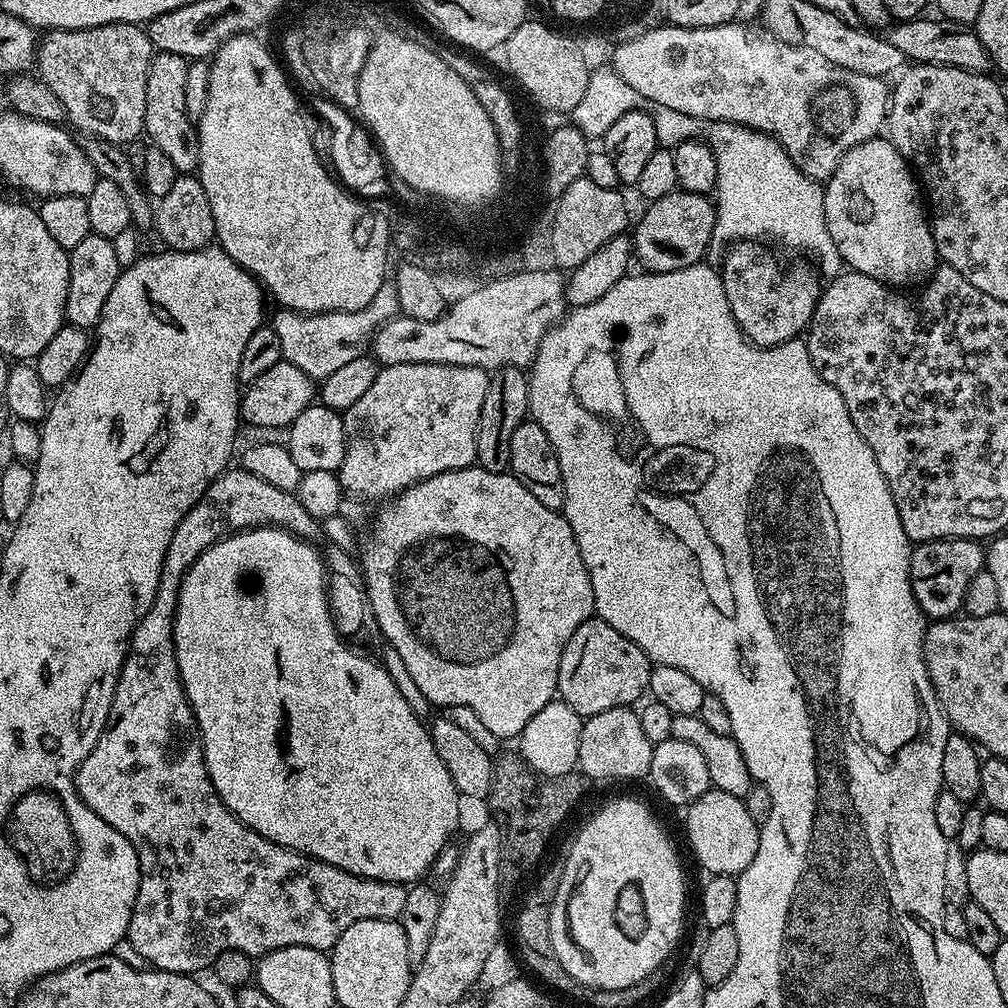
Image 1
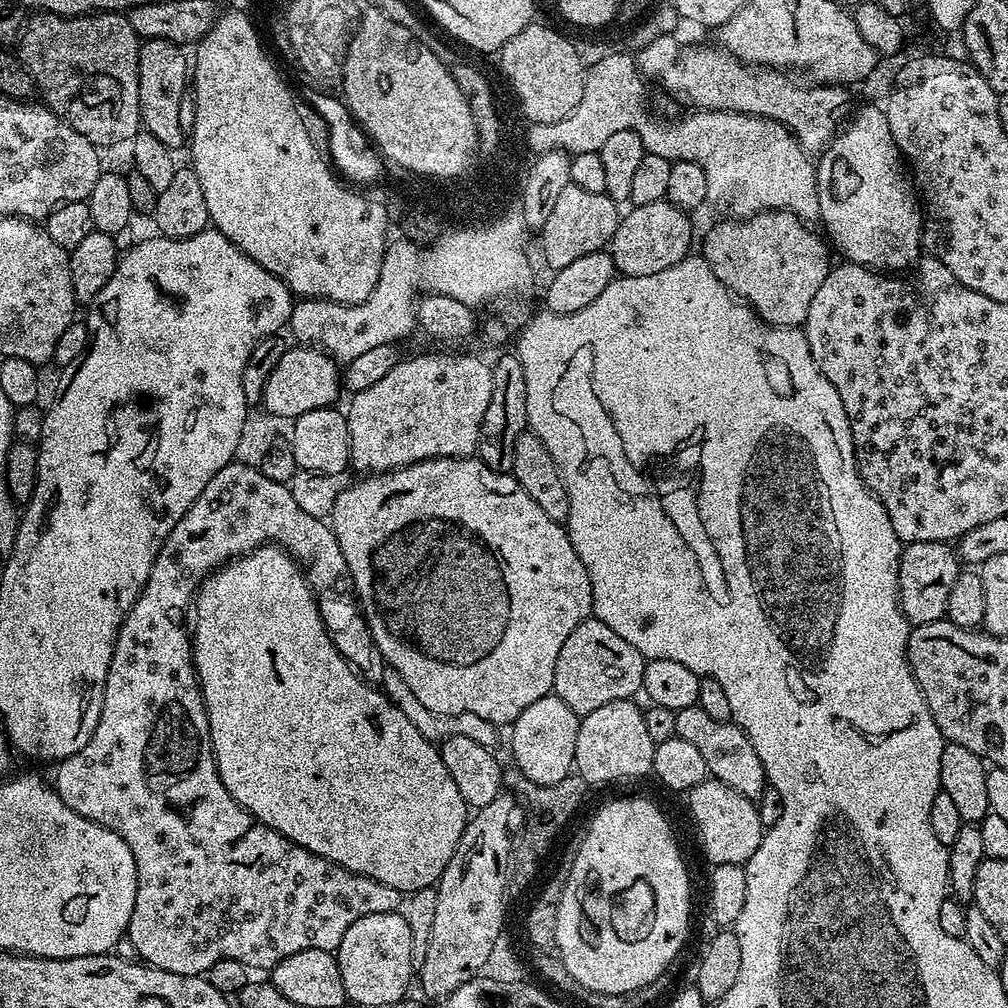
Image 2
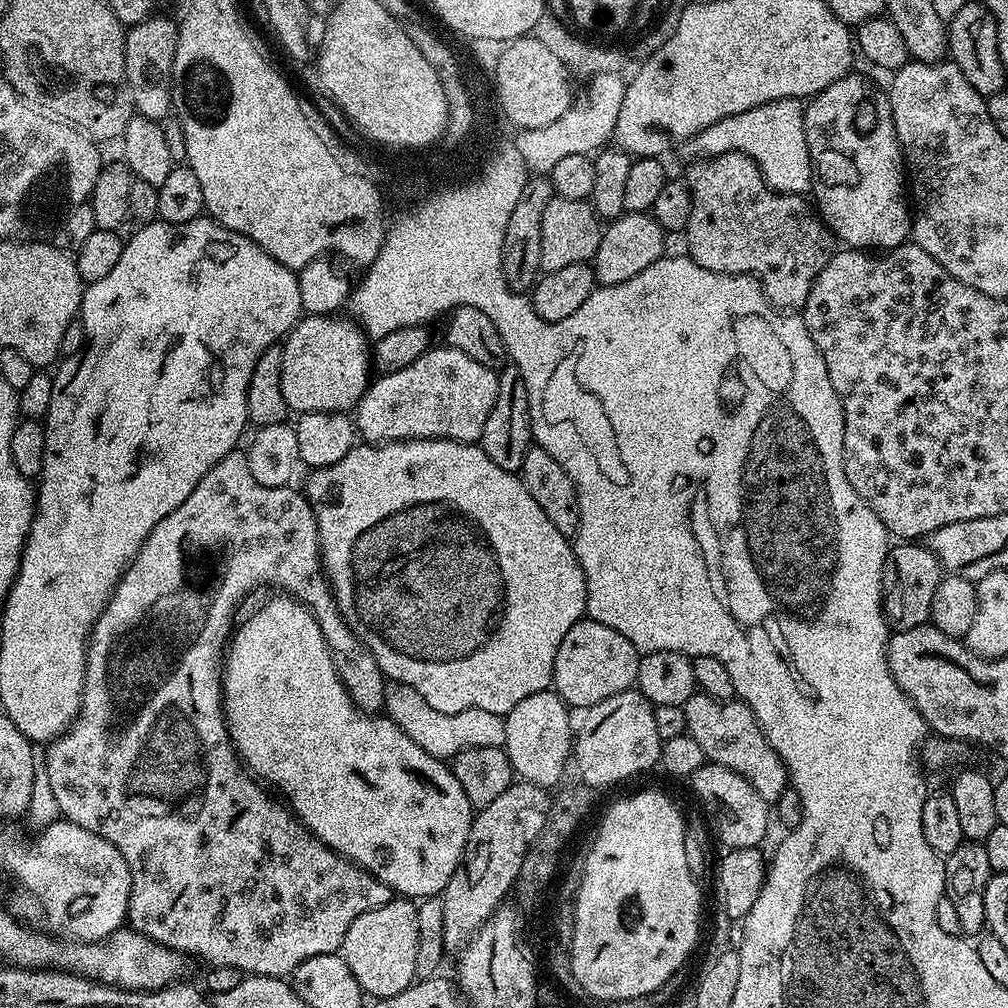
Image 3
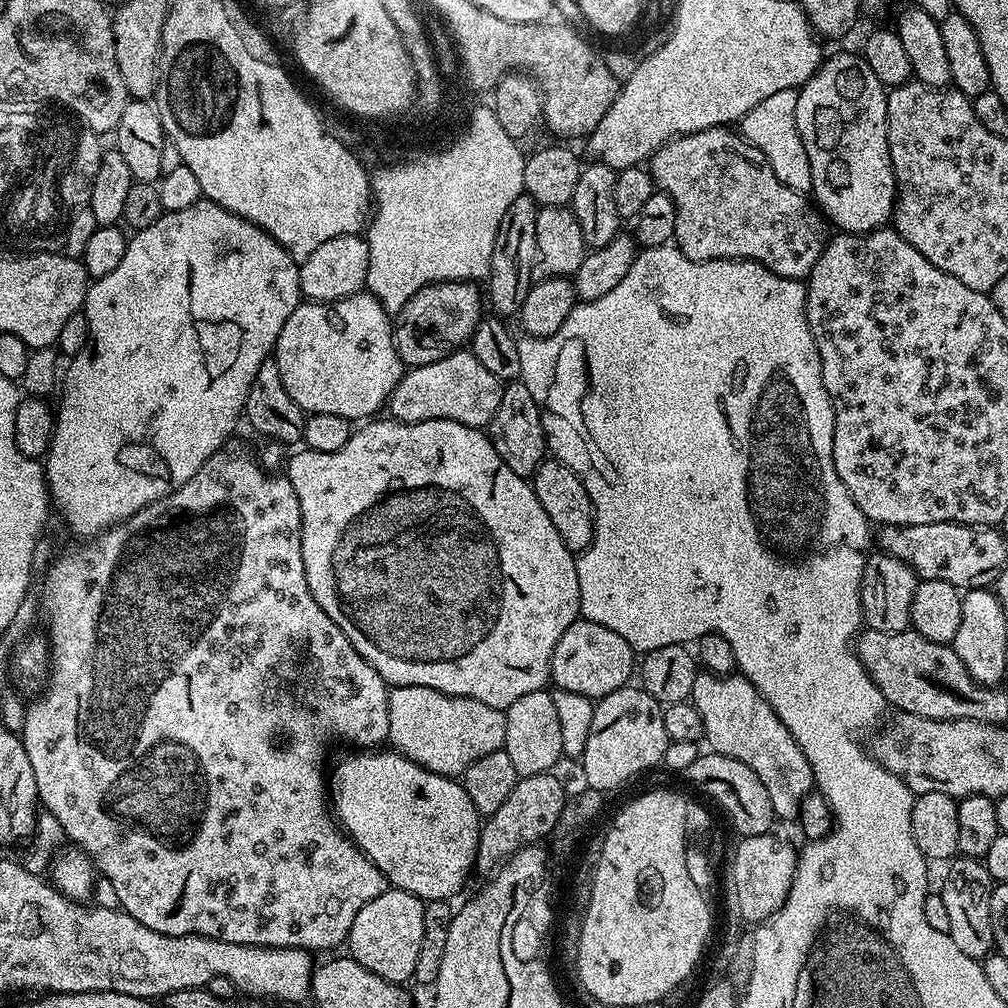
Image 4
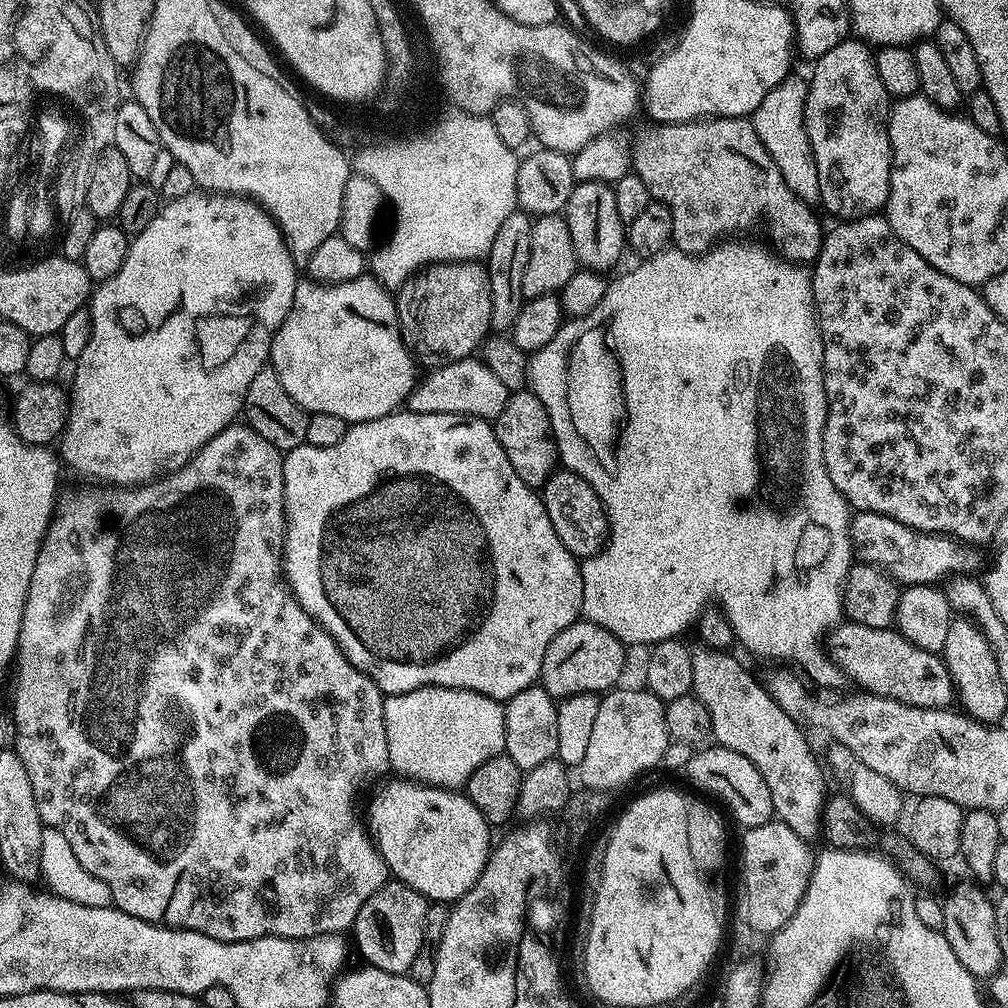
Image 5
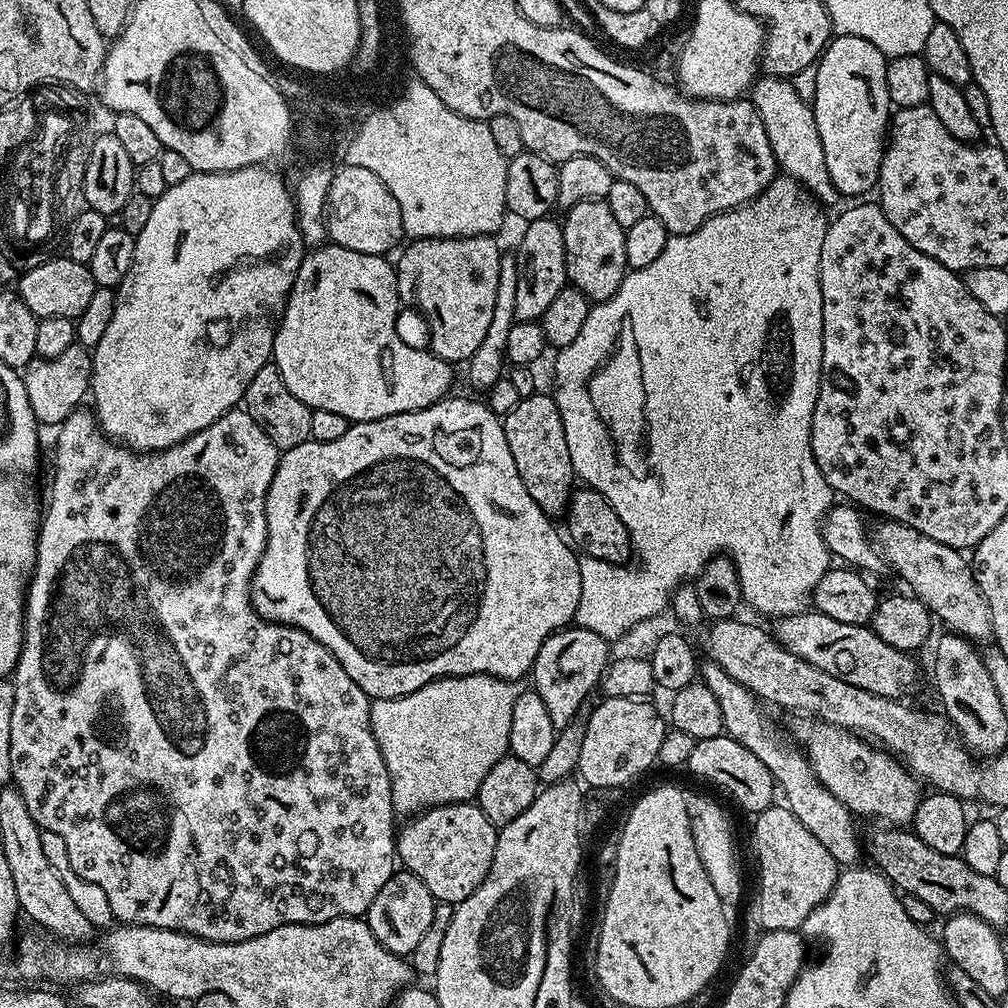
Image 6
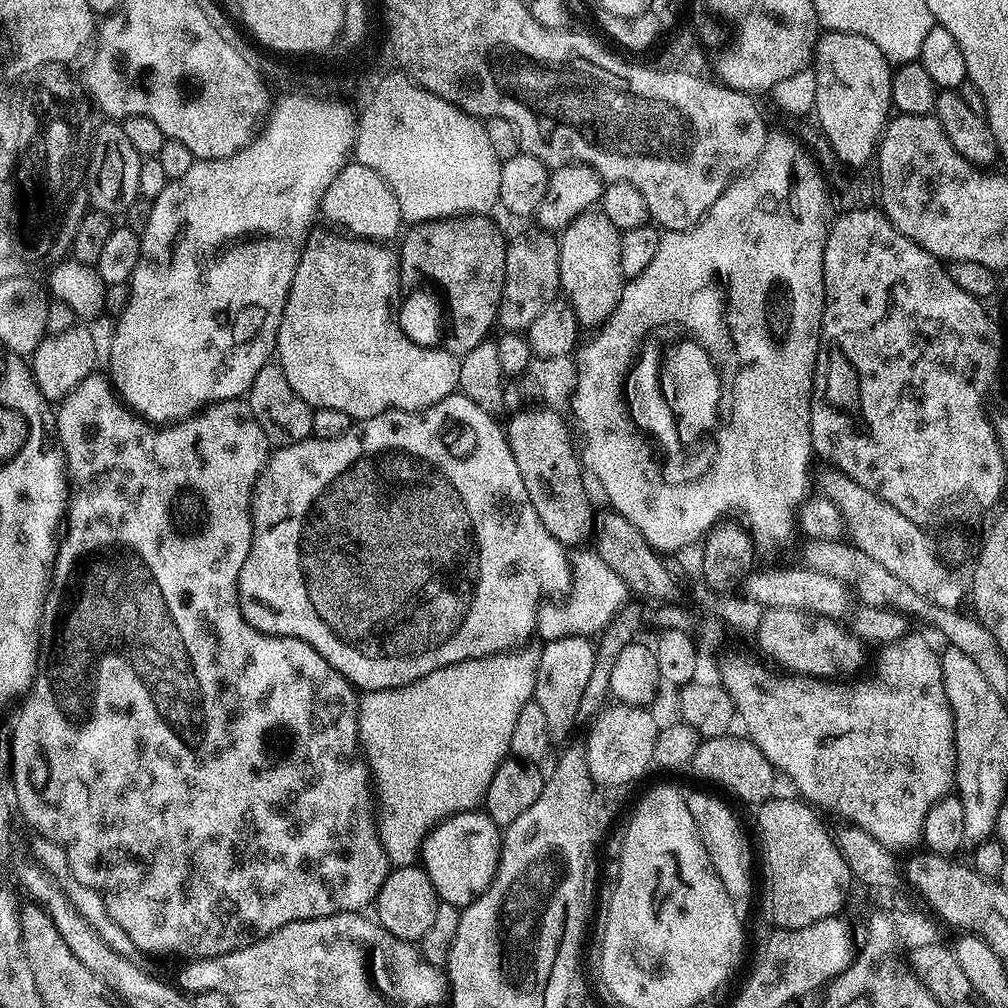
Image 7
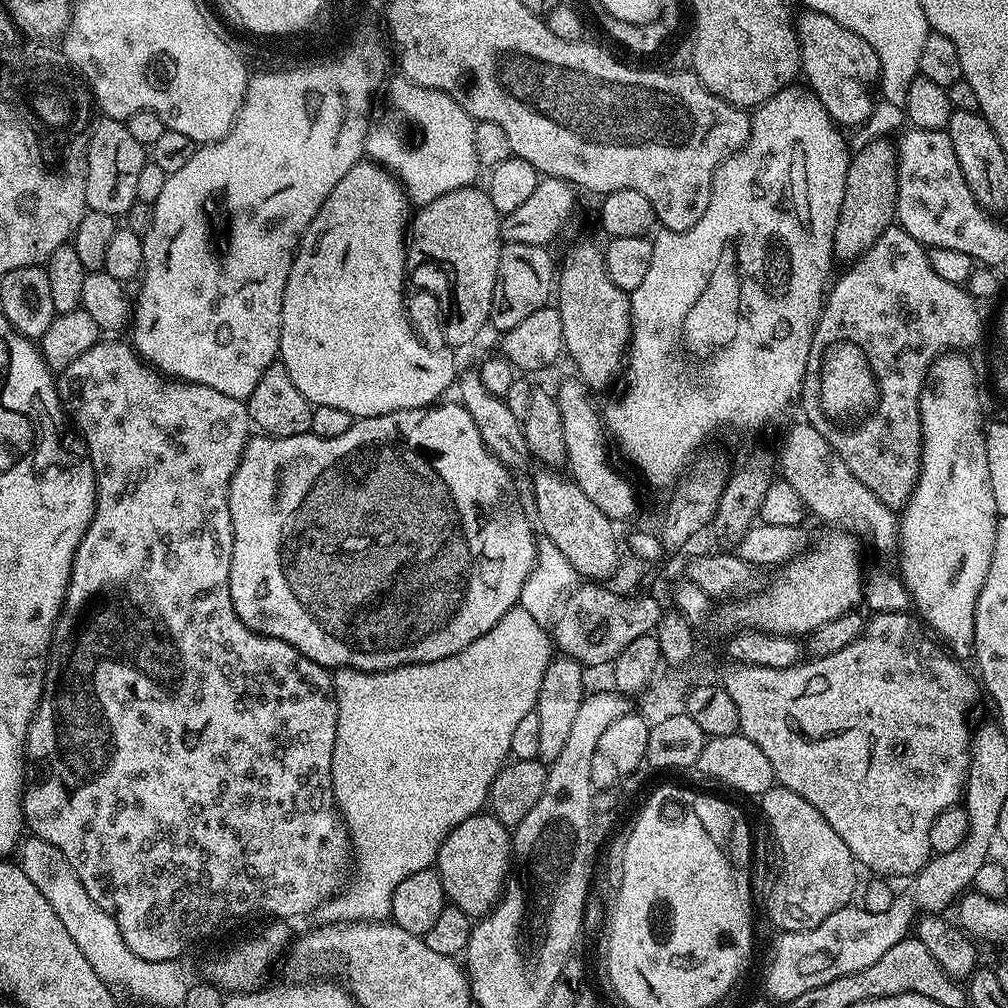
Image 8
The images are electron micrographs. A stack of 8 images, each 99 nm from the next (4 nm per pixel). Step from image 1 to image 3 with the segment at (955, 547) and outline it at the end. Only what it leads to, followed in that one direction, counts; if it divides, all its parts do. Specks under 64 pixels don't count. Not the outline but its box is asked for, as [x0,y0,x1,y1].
[880,542,942,632]

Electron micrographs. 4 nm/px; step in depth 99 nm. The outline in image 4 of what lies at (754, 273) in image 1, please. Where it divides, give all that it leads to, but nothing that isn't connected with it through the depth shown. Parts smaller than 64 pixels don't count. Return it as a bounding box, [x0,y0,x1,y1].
[650,127,830,281]

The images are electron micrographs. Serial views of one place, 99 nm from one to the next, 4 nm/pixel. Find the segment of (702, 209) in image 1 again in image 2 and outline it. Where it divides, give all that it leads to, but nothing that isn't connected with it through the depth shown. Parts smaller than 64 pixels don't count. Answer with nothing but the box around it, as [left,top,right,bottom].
[610,198,693,276]

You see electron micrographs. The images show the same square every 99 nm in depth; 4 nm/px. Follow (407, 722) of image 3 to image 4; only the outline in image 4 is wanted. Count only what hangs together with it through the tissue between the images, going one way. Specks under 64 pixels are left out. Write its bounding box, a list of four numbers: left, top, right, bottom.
[388,686,506,777]

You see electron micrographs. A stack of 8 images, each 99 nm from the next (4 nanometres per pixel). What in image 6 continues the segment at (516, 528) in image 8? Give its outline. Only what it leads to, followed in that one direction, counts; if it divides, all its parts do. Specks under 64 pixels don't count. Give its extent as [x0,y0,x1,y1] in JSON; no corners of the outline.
[252,395,584,700]

